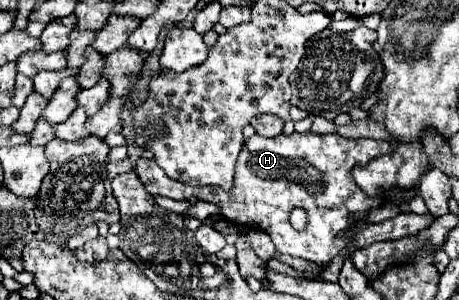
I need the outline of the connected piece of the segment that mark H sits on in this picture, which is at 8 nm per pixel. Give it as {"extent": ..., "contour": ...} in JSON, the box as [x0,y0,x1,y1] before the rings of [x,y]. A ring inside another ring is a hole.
{"extent":[135,131,393,265],"contour":[[[295,131],[293,135],[281,135],[273,139],[253,135],[243,145],[237,163],[235,187],[229,193],[217,187],[193,189],[181,185],[179,181],[165,177],[165,171],[161,171],[161,167],[151,159],[139,159],[135,167],[137,173],[141,173],[143,185],[151,195],[169,197],[175,201],[199,195],[201,199],[219,205],[221,215],[227,217],[231,223],[267,231],[279,253],[287,253],[293,257],[313,261],[317,265],[325,265],[333,257],[337,257],[337,253],[347,245],[337,243],[335,237],[341,231],[349,231],[353,227],[349,217],[353,215],[357,221],[367,221],[369,211],[379,209],[383,205],[381,197],[369,197],[361,193],[359,185],[351,175],[353,167],[365,165],[371,159],[387,153],[393,153],[393,145],[387,141],[347,139],[339,133],[317,135],[313,131]],[[295,207],[309,211],[309,221],[303,231],[295,231],[289,223],[289,213]]]}

